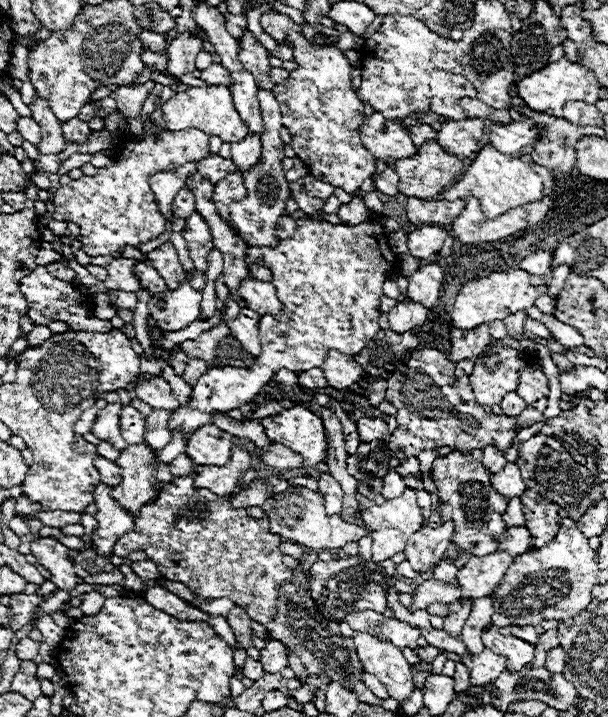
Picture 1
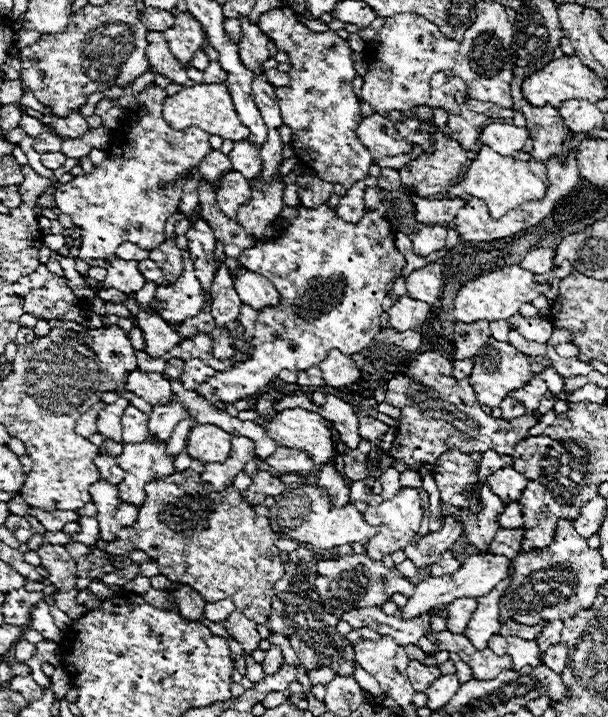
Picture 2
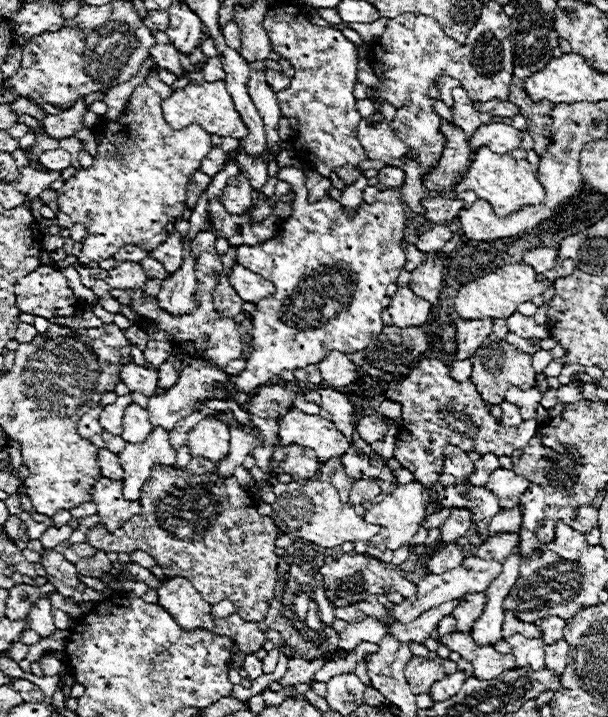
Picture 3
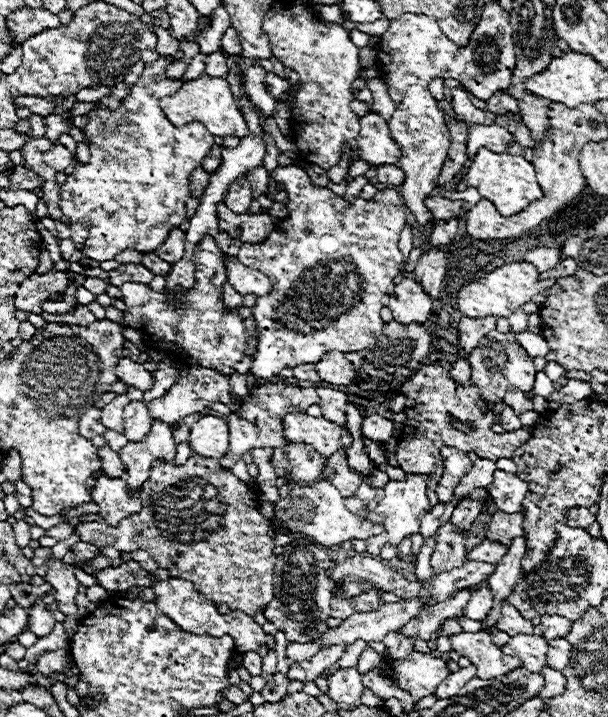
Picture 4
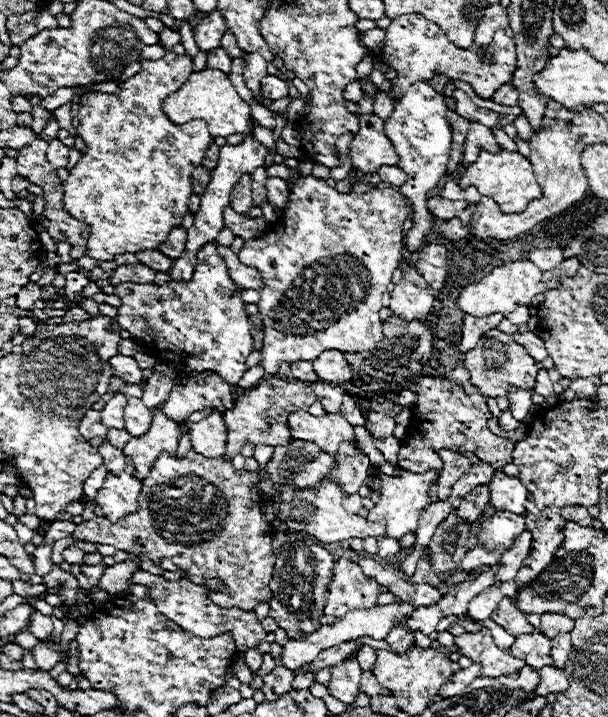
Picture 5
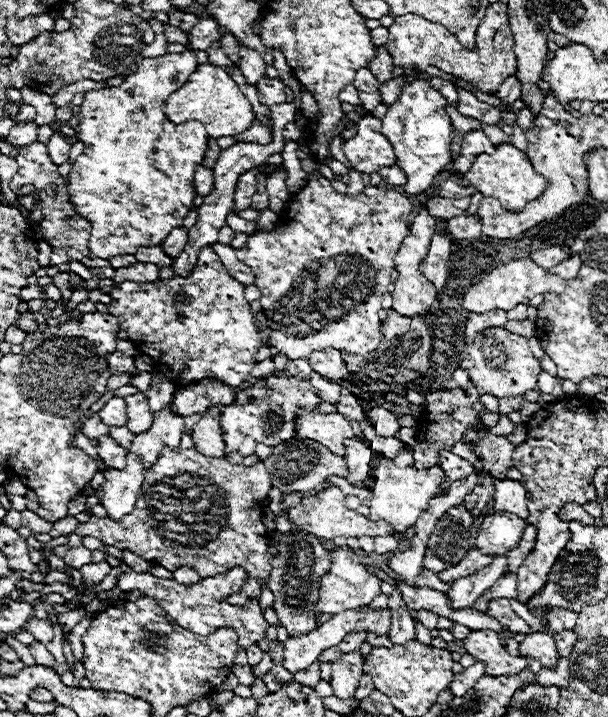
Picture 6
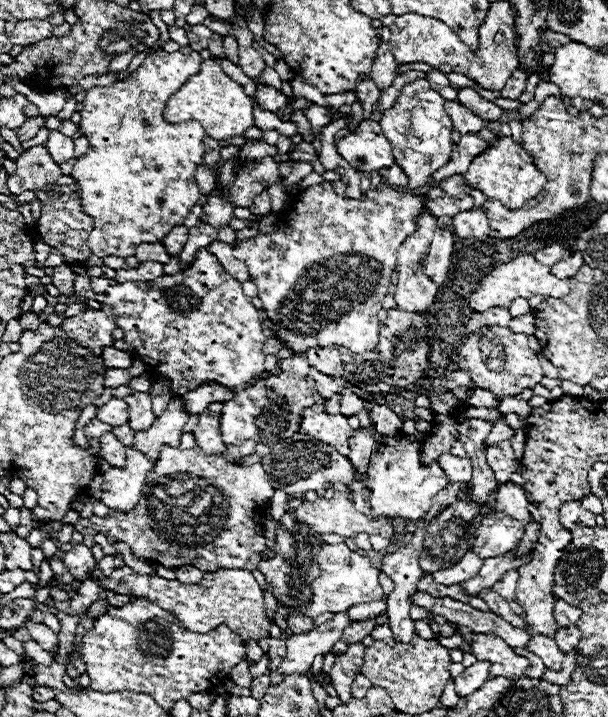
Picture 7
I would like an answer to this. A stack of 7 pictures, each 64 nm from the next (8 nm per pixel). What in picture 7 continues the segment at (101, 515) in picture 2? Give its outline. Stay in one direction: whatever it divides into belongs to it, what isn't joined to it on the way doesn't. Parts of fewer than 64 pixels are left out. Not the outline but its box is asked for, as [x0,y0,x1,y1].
[102,448,154,512]

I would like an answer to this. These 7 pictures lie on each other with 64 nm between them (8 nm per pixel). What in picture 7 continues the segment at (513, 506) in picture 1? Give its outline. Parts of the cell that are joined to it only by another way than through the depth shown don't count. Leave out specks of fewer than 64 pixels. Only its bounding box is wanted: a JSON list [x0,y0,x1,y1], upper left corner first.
[474,512,524,558]

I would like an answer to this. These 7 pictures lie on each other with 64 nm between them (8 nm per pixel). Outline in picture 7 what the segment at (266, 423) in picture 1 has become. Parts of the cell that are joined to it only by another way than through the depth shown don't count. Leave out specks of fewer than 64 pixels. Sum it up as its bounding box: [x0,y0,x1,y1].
[300,408,354,456]

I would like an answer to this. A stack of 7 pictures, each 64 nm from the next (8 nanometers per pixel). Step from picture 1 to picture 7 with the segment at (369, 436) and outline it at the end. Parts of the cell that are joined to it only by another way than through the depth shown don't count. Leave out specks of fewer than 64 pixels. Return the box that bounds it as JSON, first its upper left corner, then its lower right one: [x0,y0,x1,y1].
[370,404,402,436]

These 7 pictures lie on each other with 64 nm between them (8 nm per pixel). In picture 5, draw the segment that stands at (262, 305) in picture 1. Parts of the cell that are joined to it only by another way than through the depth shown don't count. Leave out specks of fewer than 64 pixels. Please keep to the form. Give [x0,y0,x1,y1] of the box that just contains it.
[218,246,264,290]

